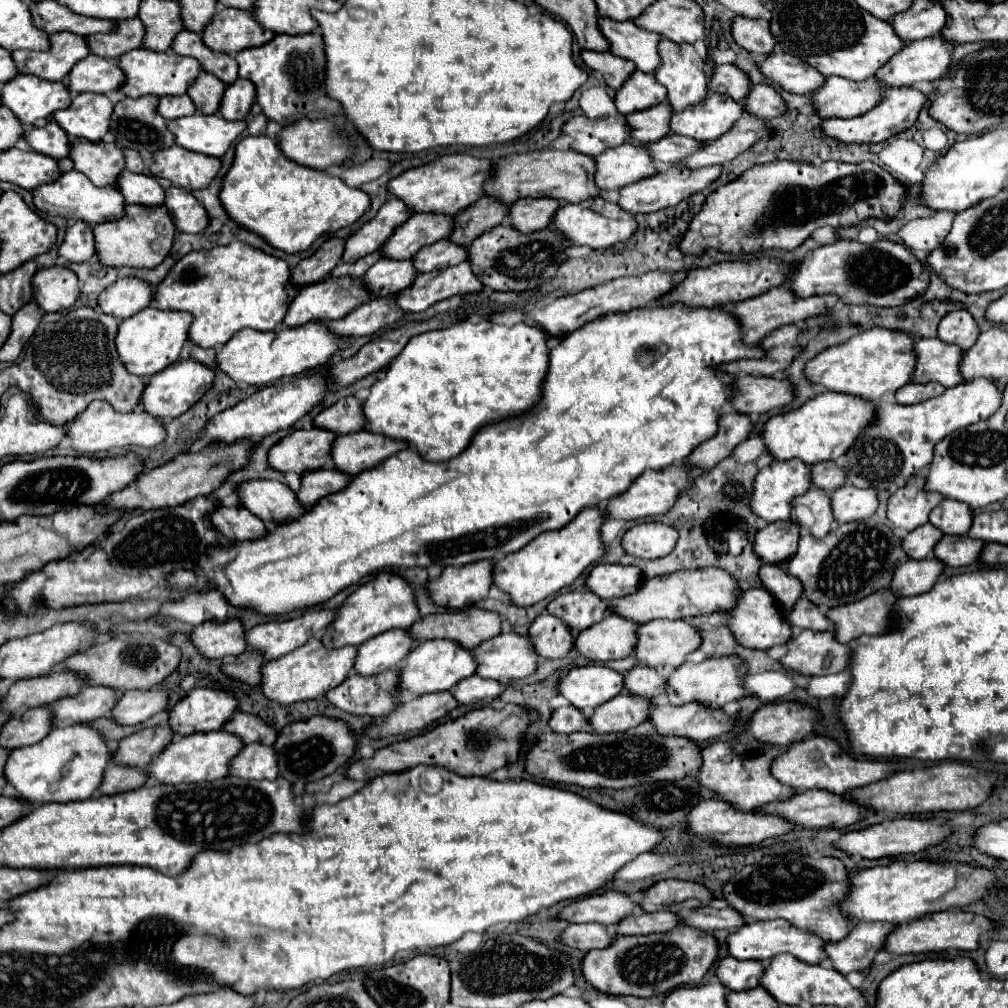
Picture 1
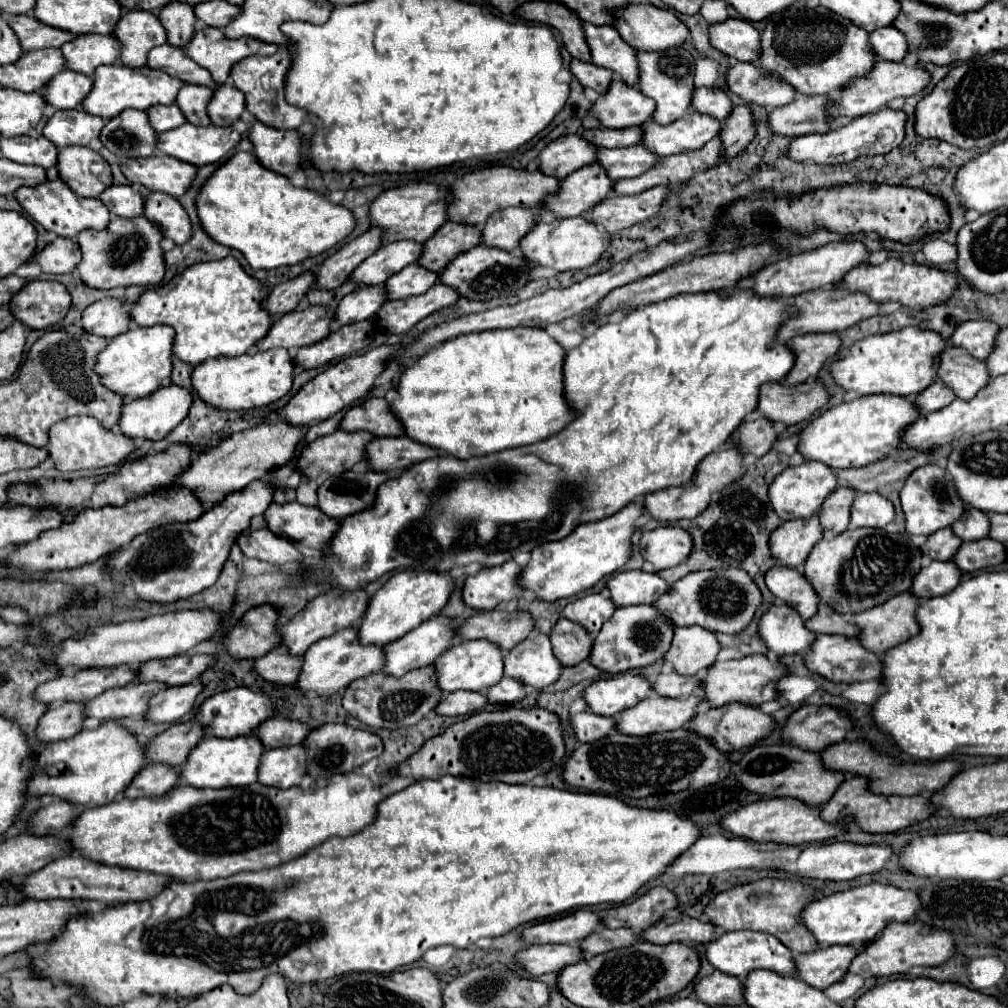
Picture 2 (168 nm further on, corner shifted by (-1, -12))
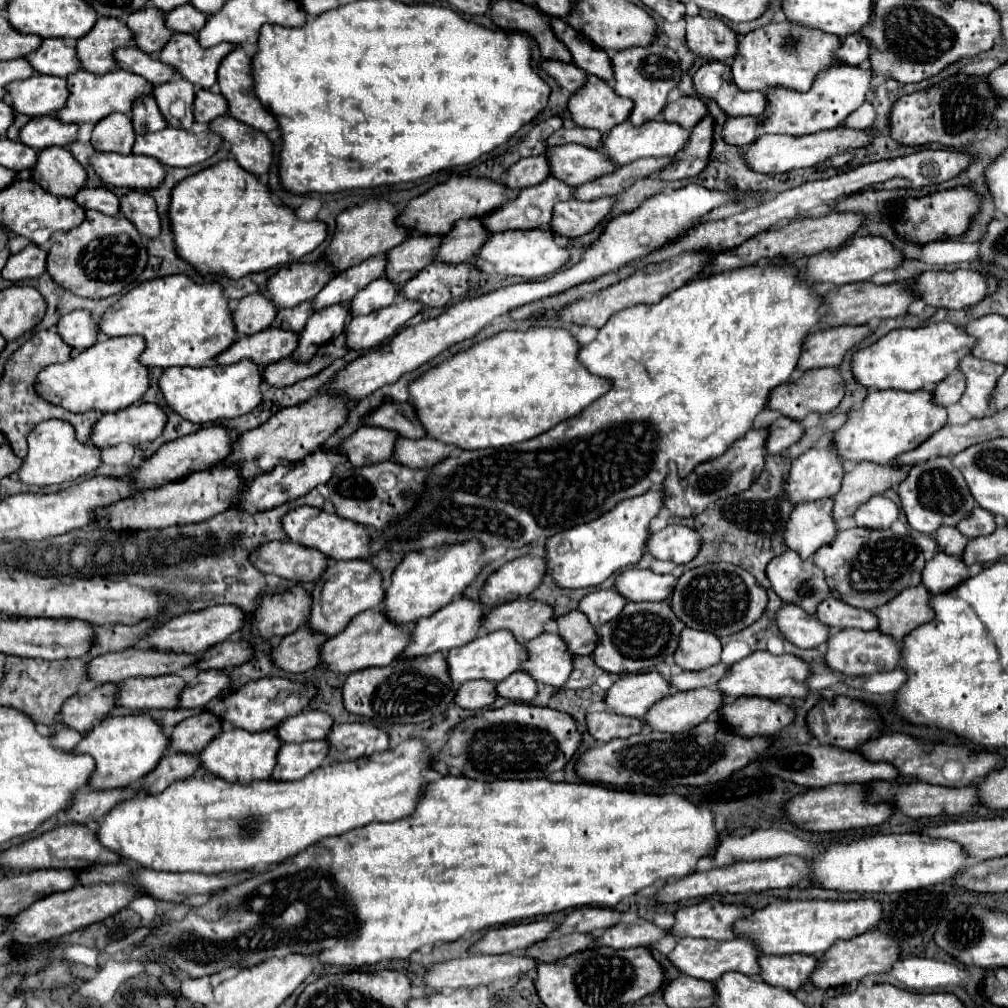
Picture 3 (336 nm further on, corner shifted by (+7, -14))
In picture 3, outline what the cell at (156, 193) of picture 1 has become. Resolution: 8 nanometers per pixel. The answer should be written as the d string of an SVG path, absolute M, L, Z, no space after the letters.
M85 186L75 196L75 202L83 210L99 210L107 216L117 216L119 214L119 196L107 186L97 186L97 188L87 188Z

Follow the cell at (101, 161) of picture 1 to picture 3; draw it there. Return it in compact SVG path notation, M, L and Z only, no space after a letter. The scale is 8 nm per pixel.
M49 146L39 152L33 170L33 180L55 196L75 198L75 194L87 186L87 172L75 160L75 156L61 146Z

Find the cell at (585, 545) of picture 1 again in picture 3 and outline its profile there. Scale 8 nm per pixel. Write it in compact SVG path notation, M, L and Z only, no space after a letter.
M649 490L639 498L627 498L619 502L615 510L599 516L595 522L573 526L571 530L563 530L555 534L545 544L545 550L547 550L545 574L551 576L551 580L561 588L575 590L575 588L599 586L613 572L637 564L643 554L643 544L649 538L649 532L647 532L649 520L657 516L661 506L663 506L663 492Z

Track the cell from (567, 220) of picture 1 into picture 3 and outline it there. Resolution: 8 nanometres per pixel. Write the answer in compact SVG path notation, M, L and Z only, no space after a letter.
M535 228L535 230L505 230L503 234L491 234L485 246L479 252L477 266L487 272L501 272L509 276L523 276L523 278L543 278L559 272L571 258L569 250L555 242L555 232L549 228Z

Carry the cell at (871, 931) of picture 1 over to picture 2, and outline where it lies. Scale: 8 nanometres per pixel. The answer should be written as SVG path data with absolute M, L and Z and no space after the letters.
M817 948L813 952L795 954L795 976L805 984L811 984L817 990L825 990L827 986L839 982L845 972L847 964L855 958L859 948Z

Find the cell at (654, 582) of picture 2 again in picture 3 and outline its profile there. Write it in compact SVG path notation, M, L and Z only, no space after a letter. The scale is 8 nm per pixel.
M627 568L615 580L615 590L627 602L661 602L667 600L677 584L671 574L655 574L651 570Z

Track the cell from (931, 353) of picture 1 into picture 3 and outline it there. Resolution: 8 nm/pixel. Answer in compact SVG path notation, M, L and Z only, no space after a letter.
M971 354L967 358L961 358L959 370L963 370L967 378L967 388L959 400L959 404L973 416L983 418L987 414L987 398L991 390L995 388L995 382L1005 372L1005 366L979 360Z

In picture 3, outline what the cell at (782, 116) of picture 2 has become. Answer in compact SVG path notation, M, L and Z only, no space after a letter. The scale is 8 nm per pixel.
M763 116L727 118L725 128L723 128L725 142L733 144L733 146L747 146L747 144L751 144L757 138L757 134L761 134L759 118L763 118Z

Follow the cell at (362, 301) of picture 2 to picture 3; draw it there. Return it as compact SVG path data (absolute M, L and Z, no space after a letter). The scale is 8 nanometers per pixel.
M333 304L315 312L307 320L307 326L303 328L303 332L299 334L299 348L295 352L295 358L299 356L297 360L307 362L321 344L341 334L349 320L351 320L351 312L347 304Z

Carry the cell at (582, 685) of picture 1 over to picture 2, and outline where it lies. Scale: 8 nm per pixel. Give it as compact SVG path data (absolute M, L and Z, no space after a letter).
M625 672L593 682L585 690L585 702L595 714L617 716L619 712L633 708L637 702L647 698L651 690L653 684L645 676L635 676Z

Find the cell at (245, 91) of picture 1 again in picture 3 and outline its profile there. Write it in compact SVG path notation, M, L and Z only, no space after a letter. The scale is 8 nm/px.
M199 90L195 94L193 114L195 114L197 122L209 124L217 116L223 116L225 112L227 112L227 100L223 98L223 94L211 92L211 90Z

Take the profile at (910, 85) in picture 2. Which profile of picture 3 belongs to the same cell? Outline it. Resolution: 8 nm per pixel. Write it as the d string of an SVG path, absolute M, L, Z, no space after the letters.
M841 64L841 66L831 66L827 72L821 72L809 92L771 88L767 92L771 114L763 120L763 128L765 132L771 132L771 134L791 134L791 136L815 134L821 130L835 128L867 100L869 92L873 92L871 78L873 78L873 72L869 68Z

